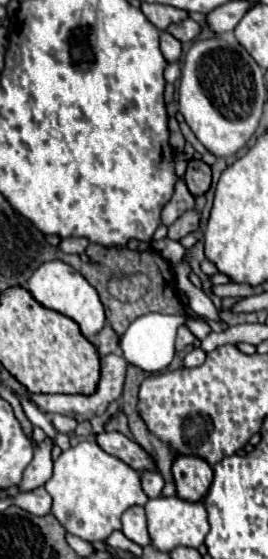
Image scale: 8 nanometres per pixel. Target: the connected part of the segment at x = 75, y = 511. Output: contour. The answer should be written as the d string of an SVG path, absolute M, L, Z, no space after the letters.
M83 441L63 451L55 461L53 477L45 483L53 497L53 515L65 531L93 543L105 541L113 531L121 529L121 515L133 505L145 505L149 497L141 489L141 473L125 465L121 459L105 453L95 441Z

